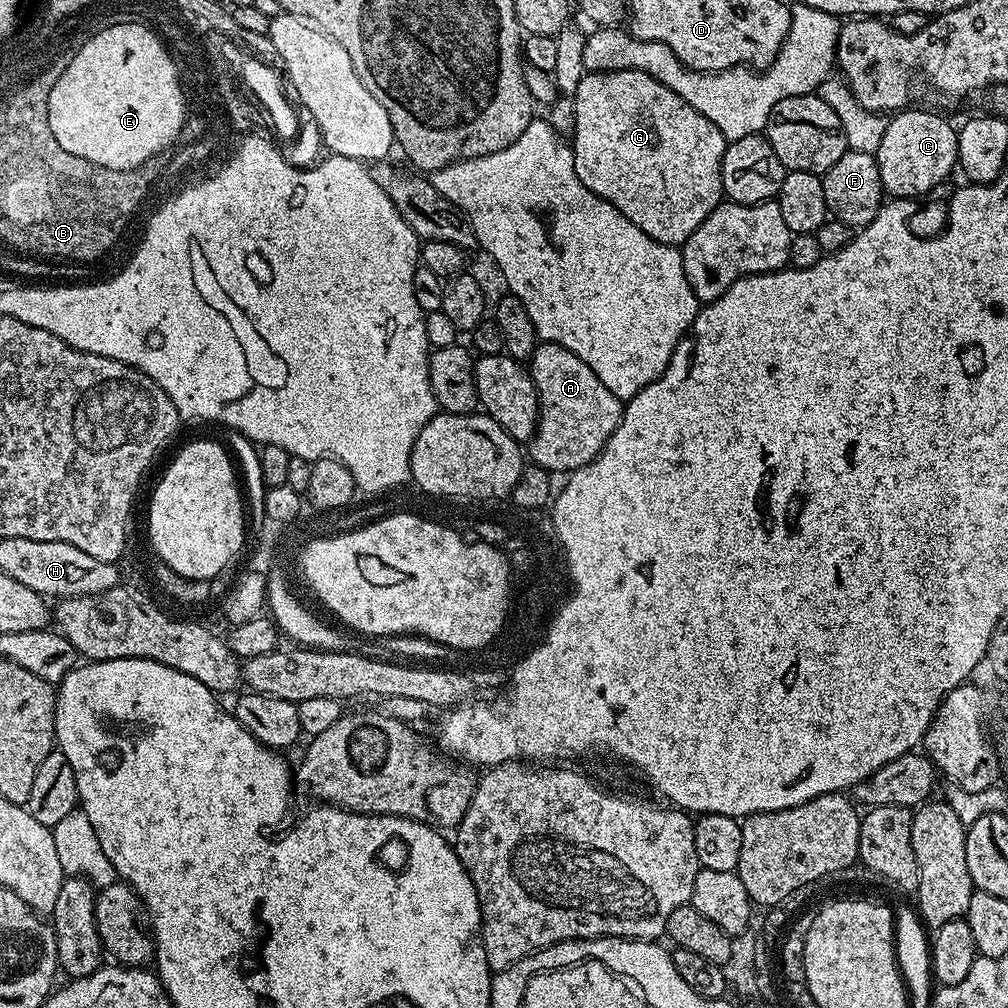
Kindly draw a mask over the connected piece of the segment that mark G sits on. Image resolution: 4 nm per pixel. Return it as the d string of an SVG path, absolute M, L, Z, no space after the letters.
M642 70L585 74L578 82L574 122L576 128L570 133L570 143L574 170L582 186L626 214L626 218L630 218L638 230L650 234L650 238L683 246L725 199L722 186L724 135L710 118L702 118L690 102L678 98L674 90L662 86L662 82L650 78L650 74L642 74Z

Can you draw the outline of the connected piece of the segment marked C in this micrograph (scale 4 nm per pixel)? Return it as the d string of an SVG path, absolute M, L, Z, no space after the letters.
M912 106L907 110L901 110L887 121L885 134L879 143L875 154L878 162L878 174L882 178L882 186L885 193L892 198L917 198L916 196L928 196L934 190L934 186L945 183L949 179L952 168L958 164L958 135L955 127L951 128L936 112L923 112L920 106Z

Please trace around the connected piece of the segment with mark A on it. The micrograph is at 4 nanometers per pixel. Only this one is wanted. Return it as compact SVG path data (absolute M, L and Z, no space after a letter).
M537 343L530 371L540 394L540 420L530 441L531 463L547 468L552 474L577 472L604 450L610 434L614 434L622 418L624 404L602 386L602 378L598 378L582 358L557 344Z

